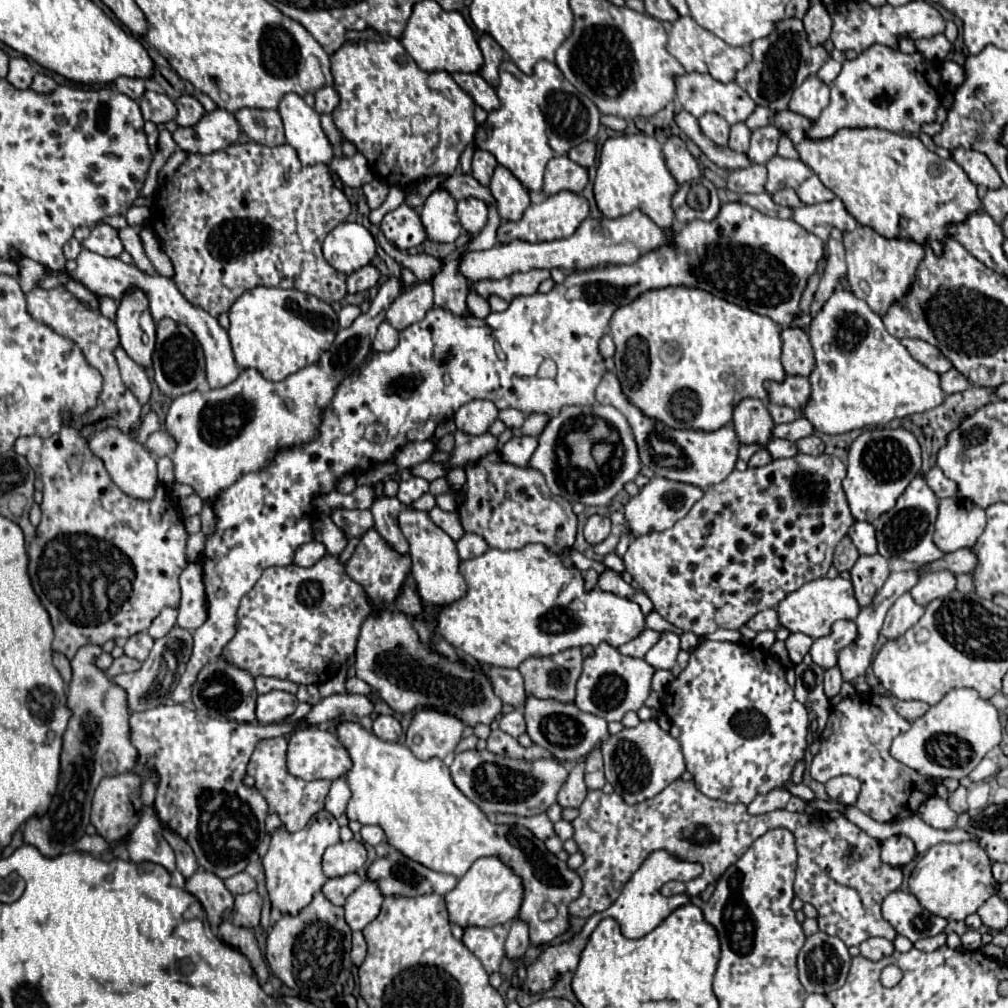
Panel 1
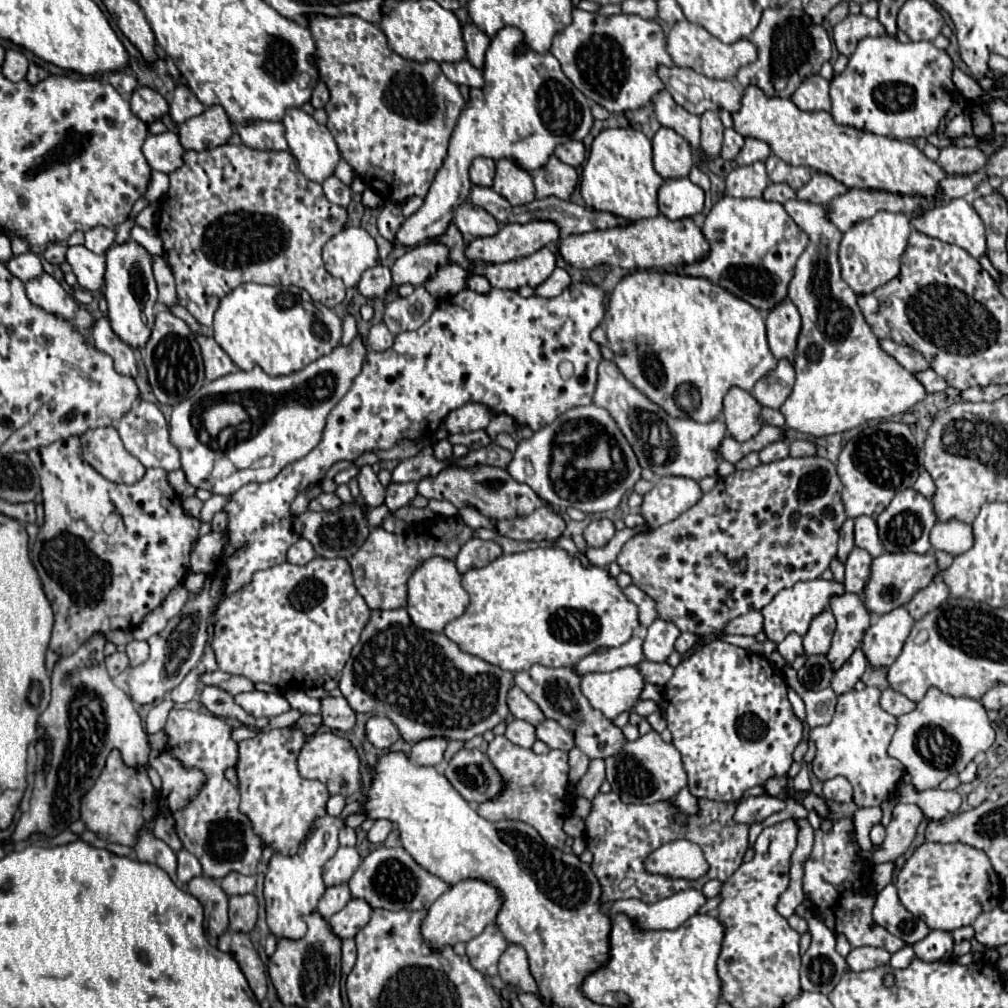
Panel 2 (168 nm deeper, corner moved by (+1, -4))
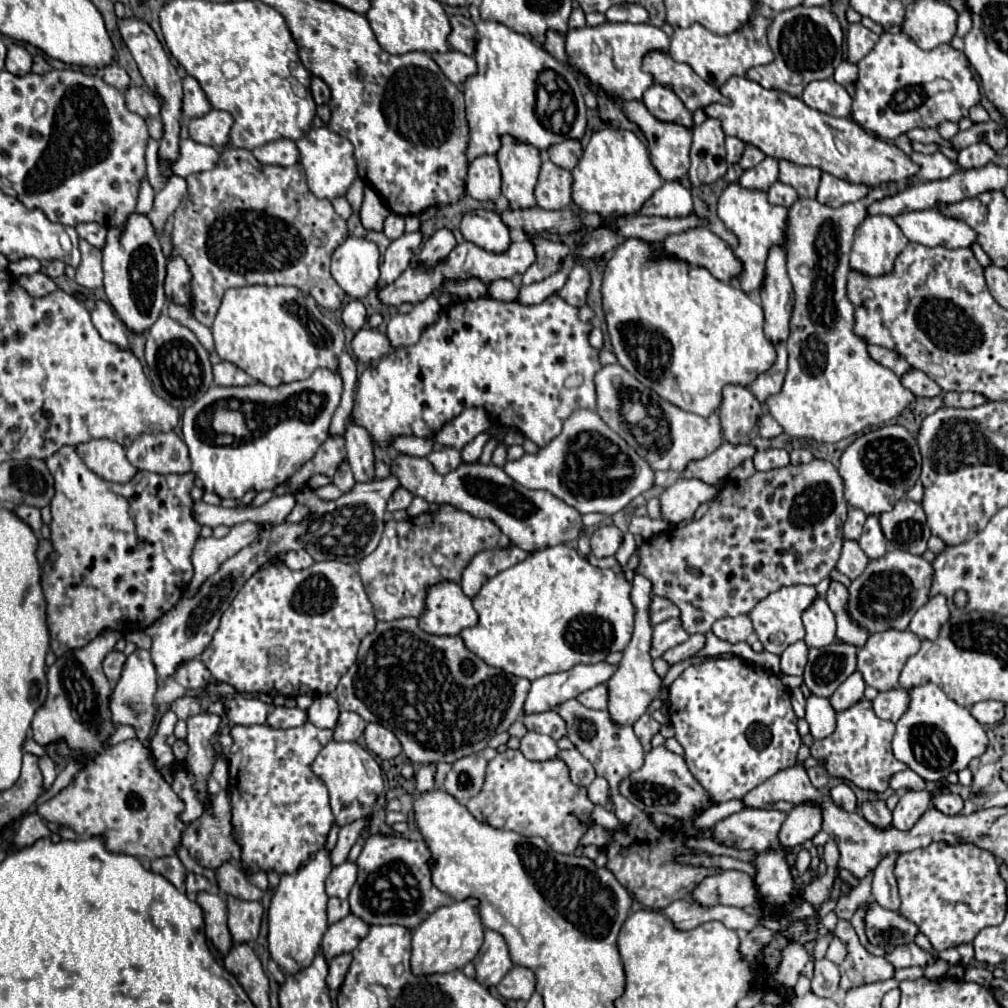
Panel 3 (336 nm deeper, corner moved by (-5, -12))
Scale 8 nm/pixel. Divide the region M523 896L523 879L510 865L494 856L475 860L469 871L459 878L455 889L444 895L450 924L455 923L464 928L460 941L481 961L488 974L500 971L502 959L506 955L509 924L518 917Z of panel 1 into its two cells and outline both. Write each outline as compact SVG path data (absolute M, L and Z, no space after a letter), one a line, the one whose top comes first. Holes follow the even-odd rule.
M487 856L475 860L469 871L459 878L455 889L444 895L444 899L450 924L455 923L462 928L494 927L494 925L509 925L512 919L518 917L523 896L523 879L519 874L498 857Z
M509 925L464 928L460 941L481 961L481 965L488 974L500 971L502 959L506 955L505 943L508 928Z

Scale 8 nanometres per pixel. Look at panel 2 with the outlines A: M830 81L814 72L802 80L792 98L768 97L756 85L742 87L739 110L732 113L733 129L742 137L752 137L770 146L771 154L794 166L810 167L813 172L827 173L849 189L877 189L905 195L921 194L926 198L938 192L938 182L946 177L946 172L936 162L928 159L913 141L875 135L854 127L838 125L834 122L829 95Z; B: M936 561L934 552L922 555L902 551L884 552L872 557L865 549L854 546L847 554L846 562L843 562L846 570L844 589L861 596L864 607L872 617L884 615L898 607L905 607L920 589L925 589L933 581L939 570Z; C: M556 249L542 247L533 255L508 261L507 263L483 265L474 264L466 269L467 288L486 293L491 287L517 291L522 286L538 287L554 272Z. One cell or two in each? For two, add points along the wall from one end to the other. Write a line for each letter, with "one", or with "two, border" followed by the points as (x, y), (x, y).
A: two, border (791, 98), (803, 110), (826, 110), (828, 112)
B: two, border (873, 557), (870, 561), (869, 576), (862, 589), (862, 596)
C: two, border (472, 267), (471, 269), (476, 273), (480, 273), (491, 286)

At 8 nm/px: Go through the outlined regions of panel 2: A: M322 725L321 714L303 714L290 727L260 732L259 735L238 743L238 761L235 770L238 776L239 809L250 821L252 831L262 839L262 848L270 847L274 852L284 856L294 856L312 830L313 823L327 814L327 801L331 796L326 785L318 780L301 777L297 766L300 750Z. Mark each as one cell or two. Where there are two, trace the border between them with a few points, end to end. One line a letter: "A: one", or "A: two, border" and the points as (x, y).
A: one

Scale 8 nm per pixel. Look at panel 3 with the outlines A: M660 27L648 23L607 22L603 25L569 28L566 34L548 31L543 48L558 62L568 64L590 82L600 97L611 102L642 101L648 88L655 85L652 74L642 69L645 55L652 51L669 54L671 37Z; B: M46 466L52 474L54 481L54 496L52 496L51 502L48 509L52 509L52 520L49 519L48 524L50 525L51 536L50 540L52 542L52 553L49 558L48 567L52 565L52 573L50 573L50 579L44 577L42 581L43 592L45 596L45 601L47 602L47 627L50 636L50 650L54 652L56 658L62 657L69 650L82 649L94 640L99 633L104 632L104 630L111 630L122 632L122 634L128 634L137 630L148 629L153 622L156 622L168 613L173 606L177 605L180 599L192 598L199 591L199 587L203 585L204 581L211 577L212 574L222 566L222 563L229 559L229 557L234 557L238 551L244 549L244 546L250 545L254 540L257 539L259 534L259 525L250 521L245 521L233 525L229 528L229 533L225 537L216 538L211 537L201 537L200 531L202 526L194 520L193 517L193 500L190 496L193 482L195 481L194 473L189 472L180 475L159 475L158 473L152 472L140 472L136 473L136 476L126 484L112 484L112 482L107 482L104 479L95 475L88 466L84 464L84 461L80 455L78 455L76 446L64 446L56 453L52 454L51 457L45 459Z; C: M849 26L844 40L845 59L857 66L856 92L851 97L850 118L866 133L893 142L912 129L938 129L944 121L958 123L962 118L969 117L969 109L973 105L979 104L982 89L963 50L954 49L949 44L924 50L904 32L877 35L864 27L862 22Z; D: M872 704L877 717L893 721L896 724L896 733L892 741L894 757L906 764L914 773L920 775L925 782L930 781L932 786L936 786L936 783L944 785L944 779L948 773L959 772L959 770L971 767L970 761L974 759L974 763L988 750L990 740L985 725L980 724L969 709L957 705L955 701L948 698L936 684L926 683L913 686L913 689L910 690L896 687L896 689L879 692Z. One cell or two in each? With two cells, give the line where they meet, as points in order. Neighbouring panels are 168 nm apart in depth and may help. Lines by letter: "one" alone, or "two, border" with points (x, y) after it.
A: two, border (565, 34), (564, 50), (566, 62)
B: two, border (200, 536), (193, 544), (190, 553), (192, 576), (184, 591), (184, 596)
C: two, border (881, 35), (875, 42), (875, 45), (857, 65)
D: two, border (908, 690), (907, 708), (896, 723)

